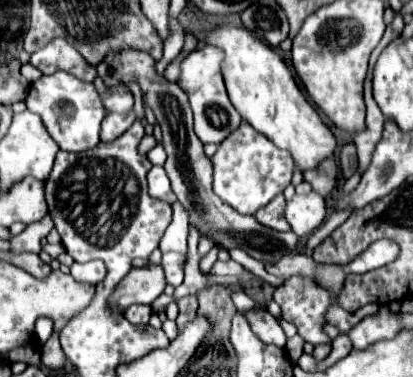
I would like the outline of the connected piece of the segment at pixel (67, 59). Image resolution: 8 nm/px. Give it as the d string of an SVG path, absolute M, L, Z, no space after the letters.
M55 38L45 48L33 52L29 62L43 74L55 74L59 70L65 70L83 82L93 82L97 76L95 68L63 38Z

